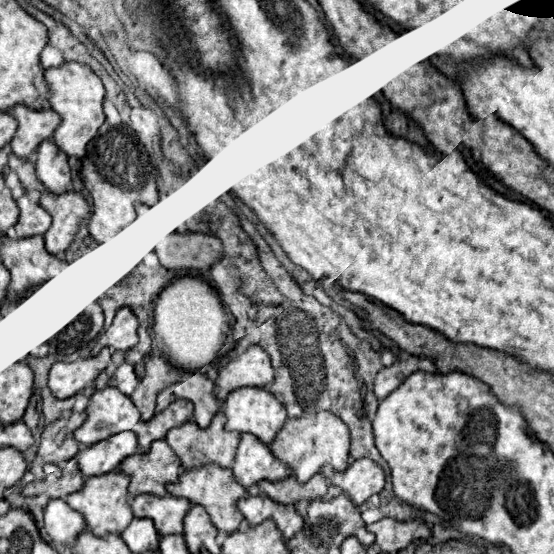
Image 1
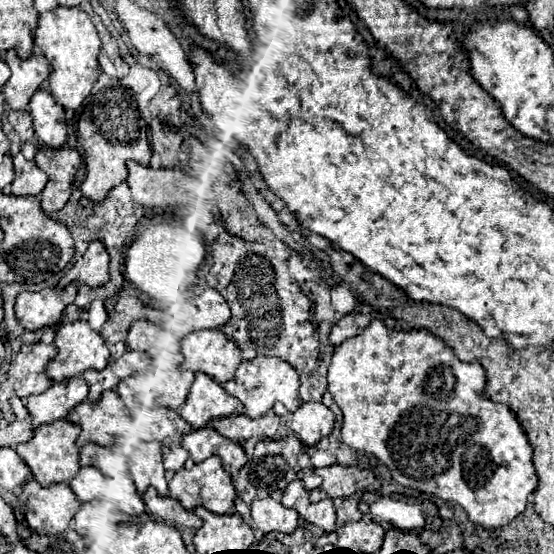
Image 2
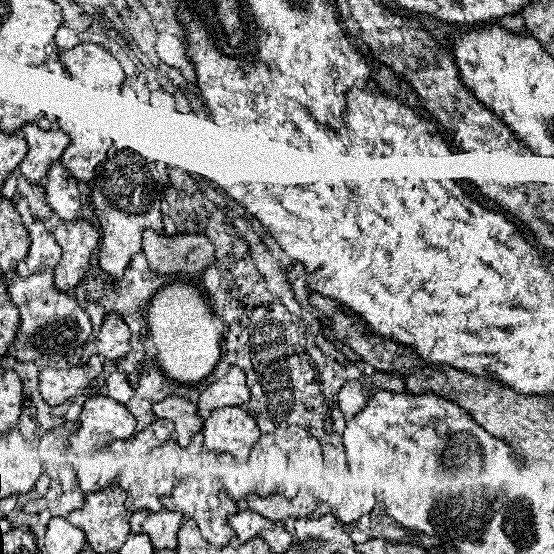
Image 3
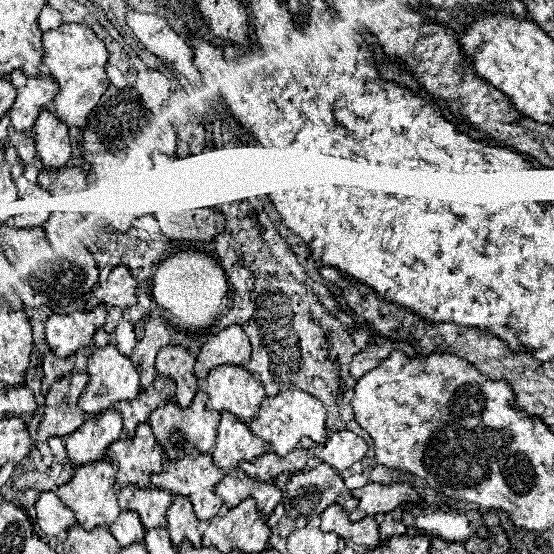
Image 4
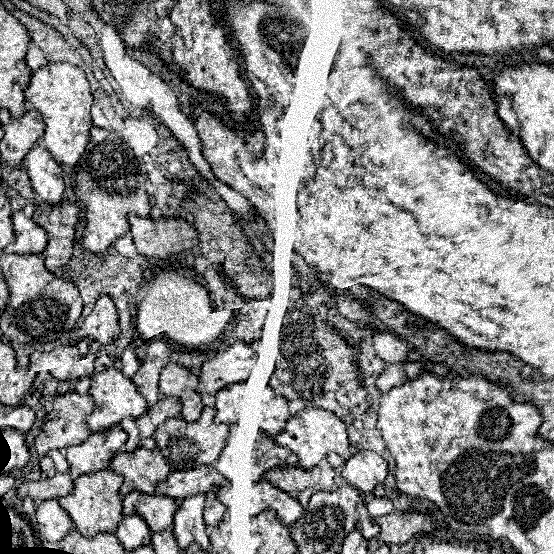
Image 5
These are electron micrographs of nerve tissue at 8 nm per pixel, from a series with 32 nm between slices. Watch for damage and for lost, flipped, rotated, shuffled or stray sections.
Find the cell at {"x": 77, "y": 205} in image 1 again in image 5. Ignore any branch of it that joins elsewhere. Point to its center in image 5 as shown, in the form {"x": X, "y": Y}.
{"x": 60, "y": 221}

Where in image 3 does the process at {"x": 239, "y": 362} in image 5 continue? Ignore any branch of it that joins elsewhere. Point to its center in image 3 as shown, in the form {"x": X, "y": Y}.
{"x": 230, "y": 390}

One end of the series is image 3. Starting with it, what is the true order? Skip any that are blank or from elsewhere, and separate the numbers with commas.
3, 1, 4, 2, 5

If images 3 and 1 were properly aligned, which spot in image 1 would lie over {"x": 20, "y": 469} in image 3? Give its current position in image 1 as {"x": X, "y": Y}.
{"x": 6, "y": 466}

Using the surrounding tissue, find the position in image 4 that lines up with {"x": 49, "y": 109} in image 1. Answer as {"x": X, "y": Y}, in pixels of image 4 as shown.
{"x": 49, "y": 77}

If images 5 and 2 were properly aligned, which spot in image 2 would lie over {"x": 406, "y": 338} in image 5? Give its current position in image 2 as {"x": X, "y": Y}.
{"x": 360, "y": 291}

